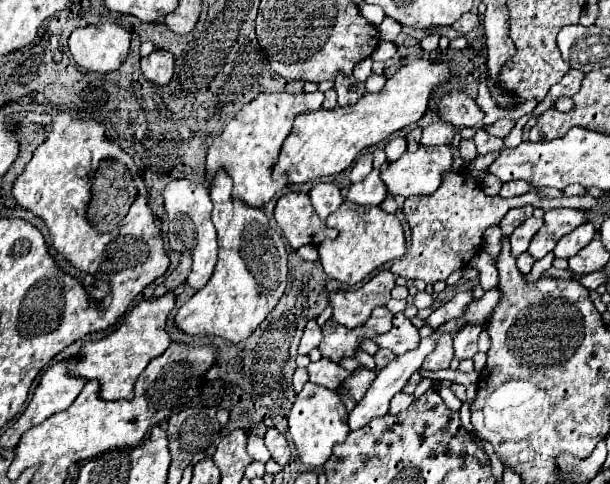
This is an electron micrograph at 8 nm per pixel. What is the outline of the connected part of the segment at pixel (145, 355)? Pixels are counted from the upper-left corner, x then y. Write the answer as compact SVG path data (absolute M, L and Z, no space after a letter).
M168 292L160 298L152 298L152 300L140 300L122 320L122 324L108 334L102 340L92 340L88 342L78 358L78 366L74 370L76 376L82 378L96 378L102 384L100 396L104 400L128 400L132 396L132 388L134 382L138 378L138 374L144 372L146 364L160 356L168 346L170 346L170 332L166 330L166 320L170 310L176 304L176 294Z

